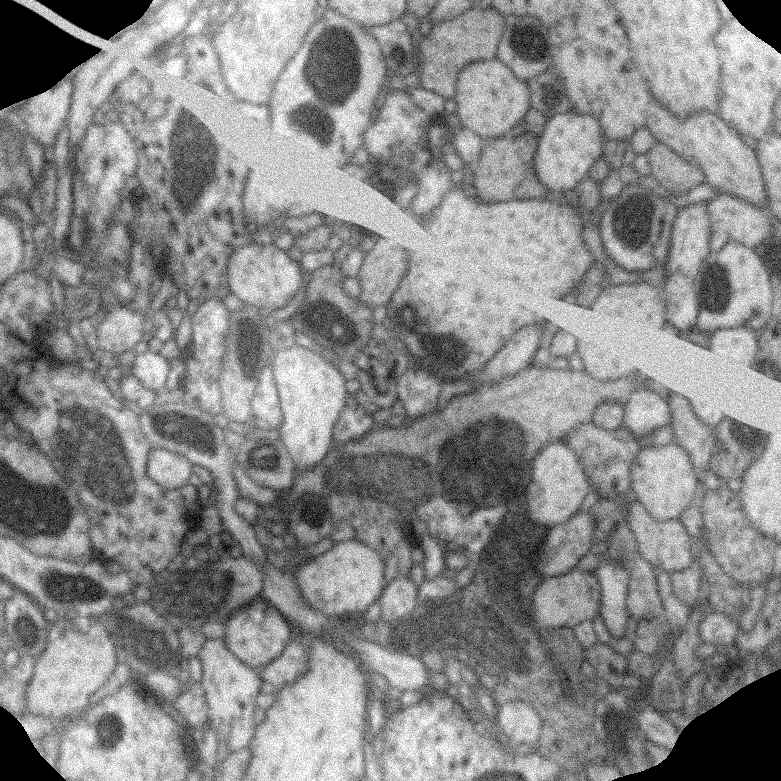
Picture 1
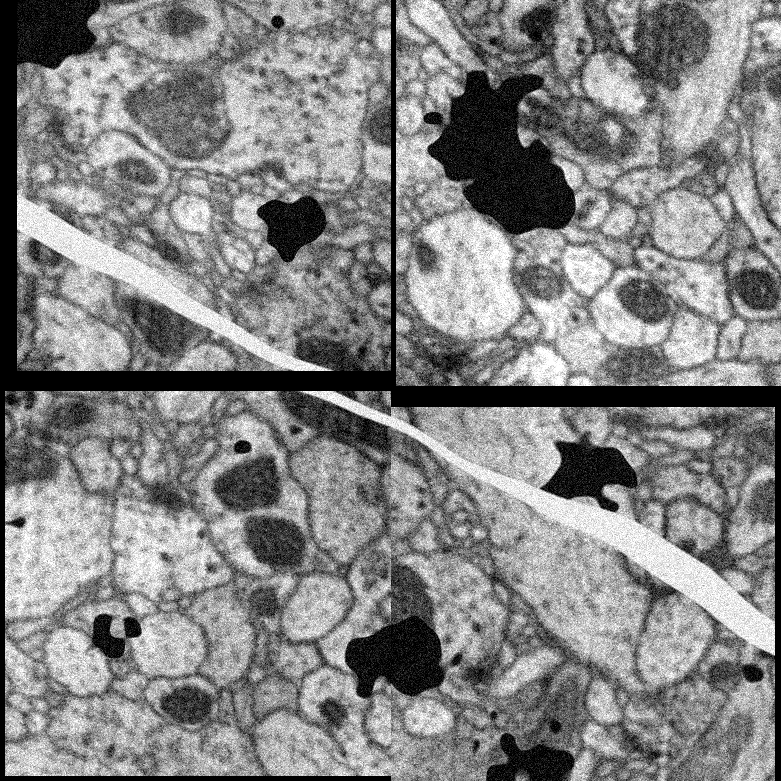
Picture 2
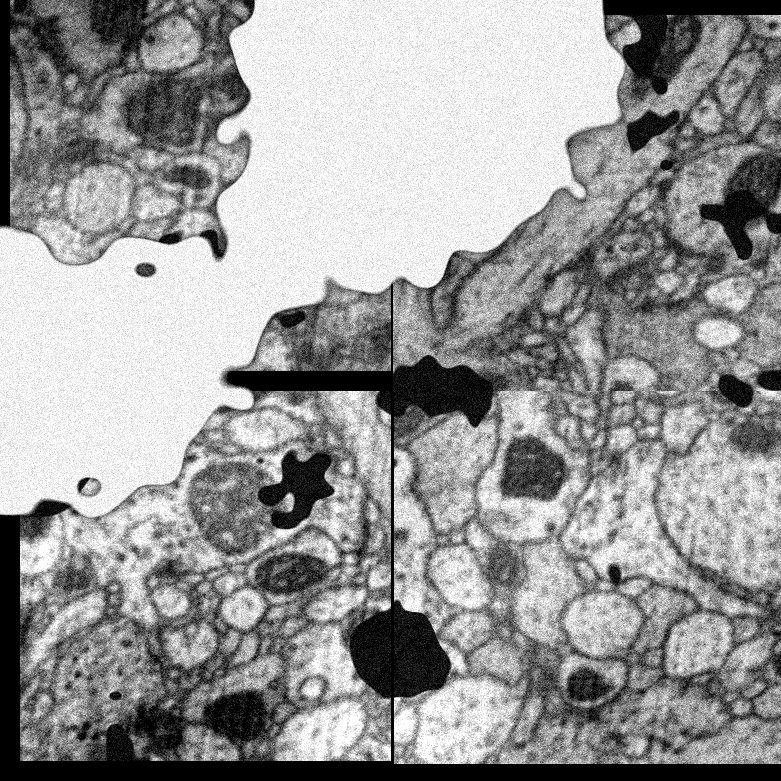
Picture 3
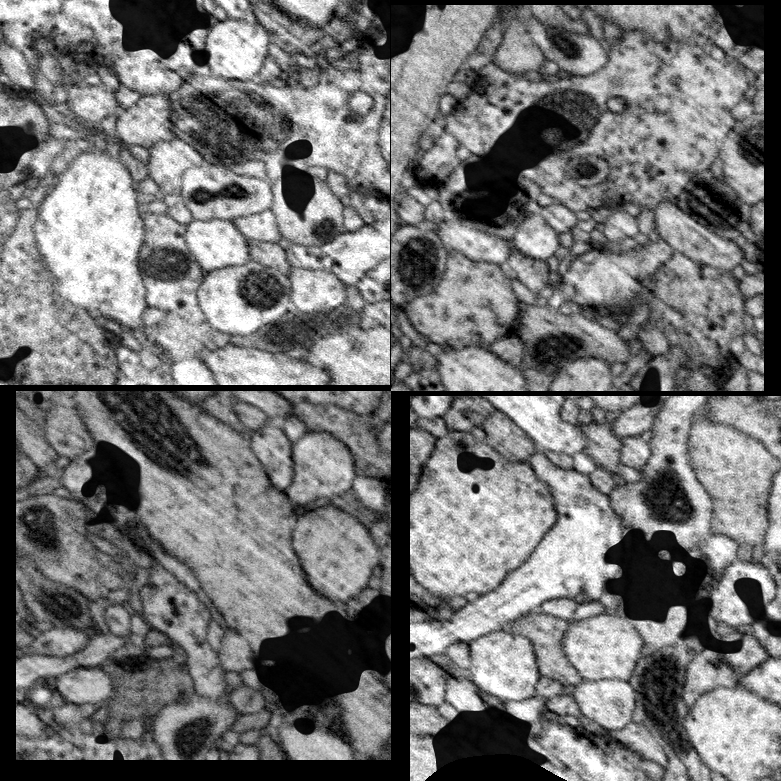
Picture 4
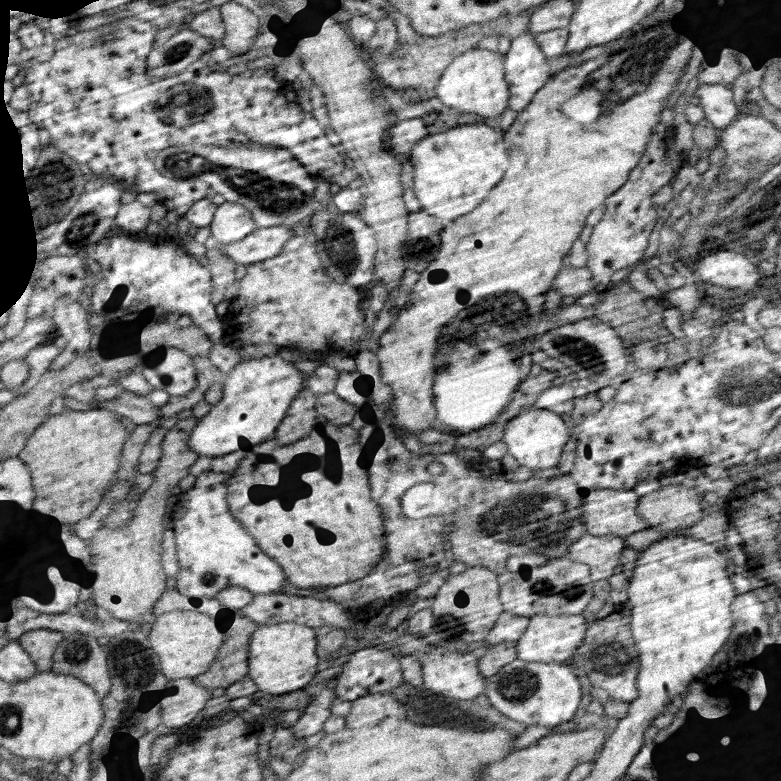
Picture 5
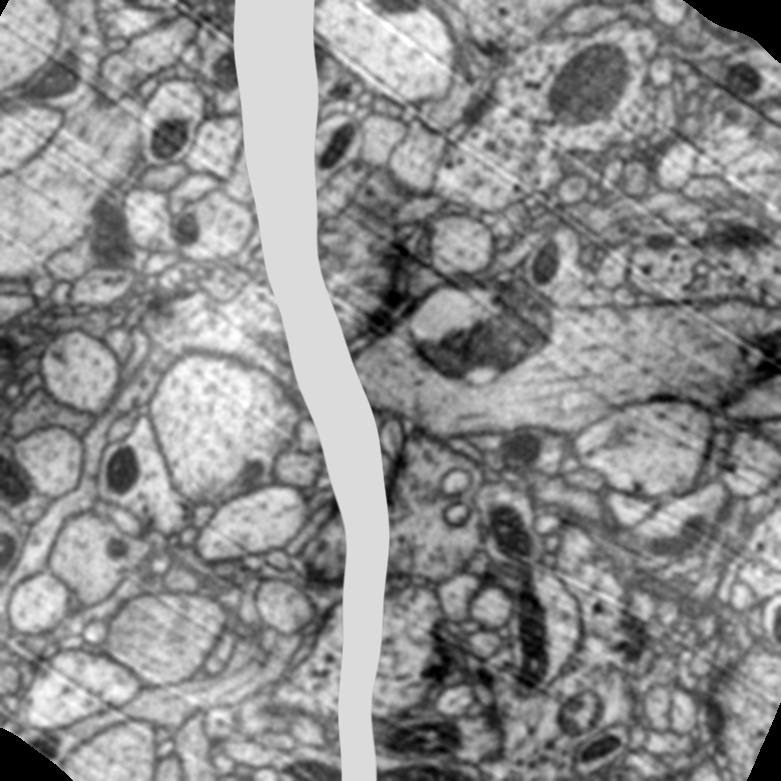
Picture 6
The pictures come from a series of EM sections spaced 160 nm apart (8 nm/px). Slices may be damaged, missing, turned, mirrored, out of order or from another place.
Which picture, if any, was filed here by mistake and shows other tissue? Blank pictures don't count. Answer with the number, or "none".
none

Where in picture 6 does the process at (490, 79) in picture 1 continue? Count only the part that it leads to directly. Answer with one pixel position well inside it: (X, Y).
(52, 456)

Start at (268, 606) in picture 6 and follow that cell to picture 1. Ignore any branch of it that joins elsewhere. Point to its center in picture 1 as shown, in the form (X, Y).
(263, 276)

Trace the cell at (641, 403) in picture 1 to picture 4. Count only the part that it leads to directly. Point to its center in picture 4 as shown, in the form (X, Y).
(261, 226)

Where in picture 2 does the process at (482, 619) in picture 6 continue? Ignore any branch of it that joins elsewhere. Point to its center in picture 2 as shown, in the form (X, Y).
(190, 212)

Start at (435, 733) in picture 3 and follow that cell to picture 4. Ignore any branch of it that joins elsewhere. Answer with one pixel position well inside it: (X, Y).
(734, 732)

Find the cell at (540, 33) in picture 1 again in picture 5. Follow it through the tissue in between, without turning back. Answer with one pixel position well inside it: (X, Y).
(182, 700)

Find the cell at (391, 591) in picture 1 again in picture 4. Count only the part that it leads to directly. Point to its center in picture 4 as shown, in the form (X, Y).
(235, 655)

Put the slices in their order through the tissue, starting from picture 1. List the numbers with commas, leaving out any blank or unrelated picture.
1, 2, 3, 4, 5, 6

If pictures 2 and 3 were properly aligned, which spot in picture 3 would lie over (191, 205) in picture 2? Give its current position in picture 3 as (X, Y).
(238, 603)

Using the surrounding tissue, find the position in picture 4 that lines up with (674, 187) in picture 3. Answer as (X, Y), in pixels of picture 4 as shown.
(124, 542)

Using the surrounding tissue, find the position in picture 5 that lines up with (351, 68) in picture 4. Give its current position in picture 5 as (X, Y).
(428, 465)

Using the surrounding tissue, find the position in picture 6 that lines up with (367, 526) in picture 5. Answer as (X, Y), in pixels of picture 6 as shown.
(233, 348)

